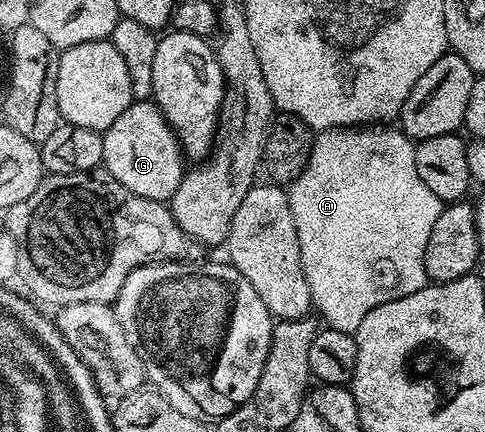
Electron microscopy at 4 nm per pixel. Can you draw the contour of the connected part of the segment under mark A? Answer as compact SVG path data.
M391 126L321 130L312 140L312 152L302 173L286 191L297 230L301 265L312 295L311 306L320 310L327 326L339 331L355 333L370 309L420 291L429 282L424 272L424 254L442 204L418 177L413 140L403 131L391 131L388 127Z

